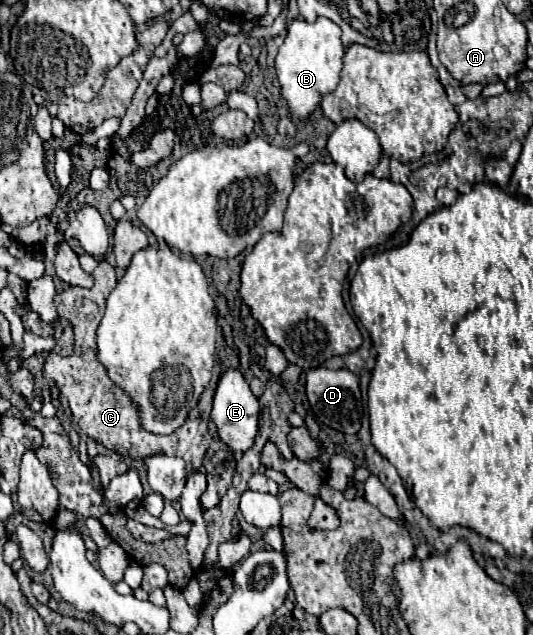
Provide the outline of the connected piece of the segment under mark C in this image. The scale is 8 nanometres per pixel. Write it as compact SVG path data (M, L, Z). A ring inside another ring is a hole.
M106 260L98 264L94 270L94 286L88 288L76 288L76 286L66 286L62 292L54 296L54 306L58 310L58 318L66 318L72 328L74 328L74 354L68 358L62 356L50 356L46 366L44 366L44 376L54 380L66 396L72 416L78 424L78 428L100 442L102 446L130 458L148 458L152 454L174 454L180 456L186 462L188 476L194 472L200 472L204 454L212 442L212 436L208 434L208 422L204 418L186 418L186 422L174 430L172 434L152 434L142 428L140 422L140 410L132 402L132 398L116 386L110 376L106 366L98 360L98 346L96 346L96 330L98 324L104 316L106 308L106 298L108 294L116 288L116 272L114 266L110 266Z

